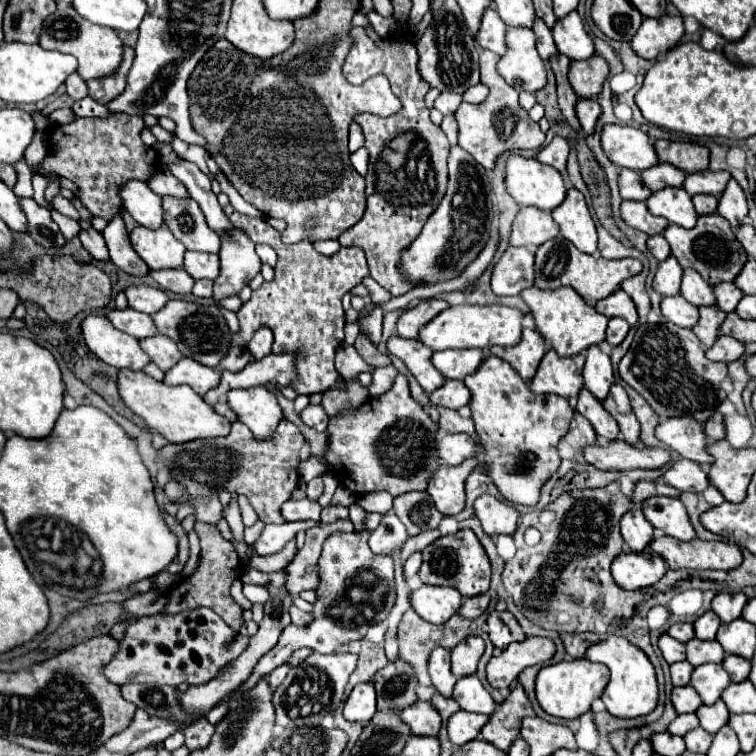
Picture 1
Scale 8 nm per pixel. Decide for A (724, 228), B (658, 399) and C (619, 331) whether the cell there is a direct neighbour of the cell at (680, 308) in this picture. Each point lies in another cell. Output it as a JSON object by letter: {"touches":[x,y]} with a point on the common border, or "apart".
{"A":"apart","B":{"touches":[678,325]},"C":"apart"}

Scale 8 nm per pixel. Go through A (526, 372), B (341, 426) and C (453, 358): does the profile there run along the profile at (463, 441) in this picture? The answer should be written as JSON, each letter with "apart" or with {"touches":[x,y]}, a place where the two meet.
{"A":"apart","B":{"touches":[436,453]},"C":"apart"}

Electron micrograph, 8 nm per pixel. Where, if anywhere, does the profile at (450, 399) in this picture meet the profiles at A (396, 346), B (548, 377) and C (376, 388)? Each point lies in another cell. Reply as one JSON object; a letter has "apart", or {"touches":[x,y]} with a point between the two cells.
{"A":{"touches":[438,387]},"B":"apart","C":"apart"}

